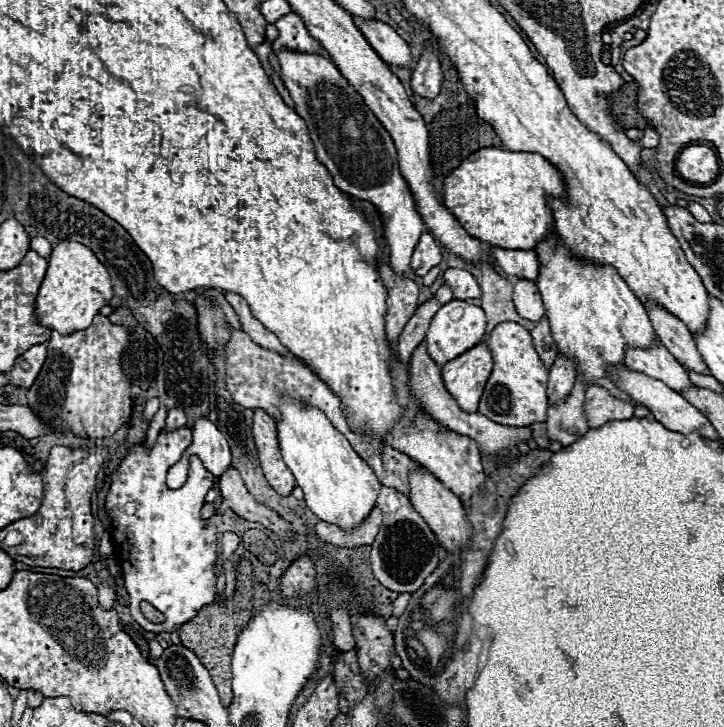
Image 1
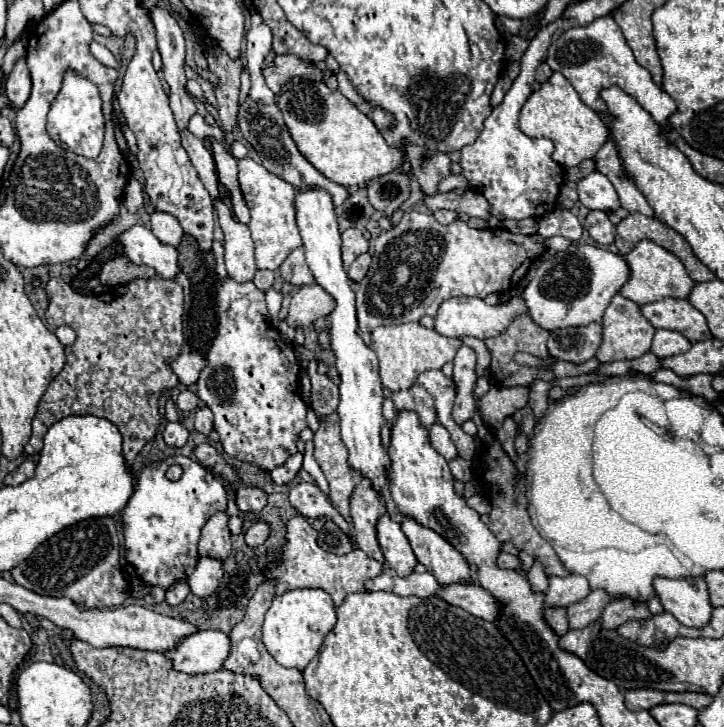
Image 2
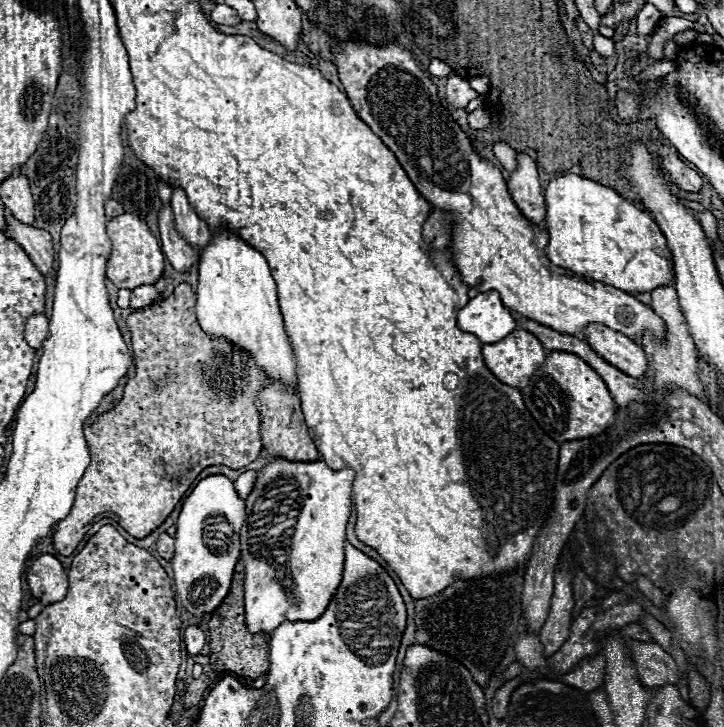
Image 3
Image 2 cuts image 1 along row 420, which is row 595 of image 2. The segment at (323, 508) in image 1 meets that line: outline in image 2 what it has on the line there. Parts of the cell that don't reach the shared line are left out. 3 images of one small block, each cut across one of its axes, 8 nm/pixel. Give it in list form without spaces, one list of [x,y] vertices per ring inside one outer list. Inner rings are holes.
[[[296,588],[276,596],[270,610],[266,612],[266,620],[262,626],[262,642],[266,650],[286,668],[304,670],[308,662],[318,654],[318,648],[324,642],[326,632],[330,632],[336,624],[336,606],[328,592],[322,588]]]

